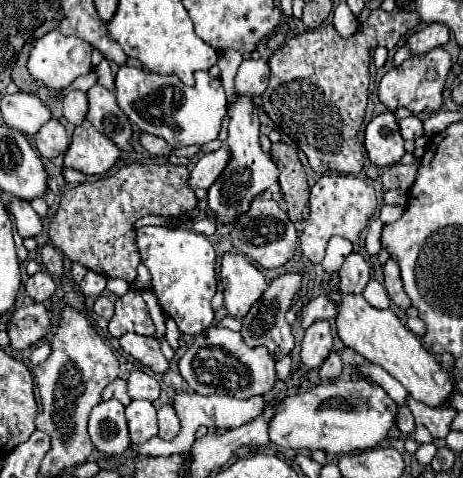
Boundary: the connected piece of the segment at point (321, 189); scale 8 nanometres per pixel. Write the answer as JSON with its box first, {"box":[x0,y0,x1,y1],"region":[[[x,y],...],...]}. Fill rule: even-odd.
{"box":[299,175,377,263],"region":[[[323,175],[311,187],[309,201],[311,201],[311,213],[307,217],[307,227],[299,235],[299,243],[303,255],[313,263],[319,263],[319,259],[323,259],[325,245],[333,235],[341,235],[351,243],[357,243],[359,233],[367,227],[369,219],[377,209],[377,197],[369,181],[353,175]]]}

